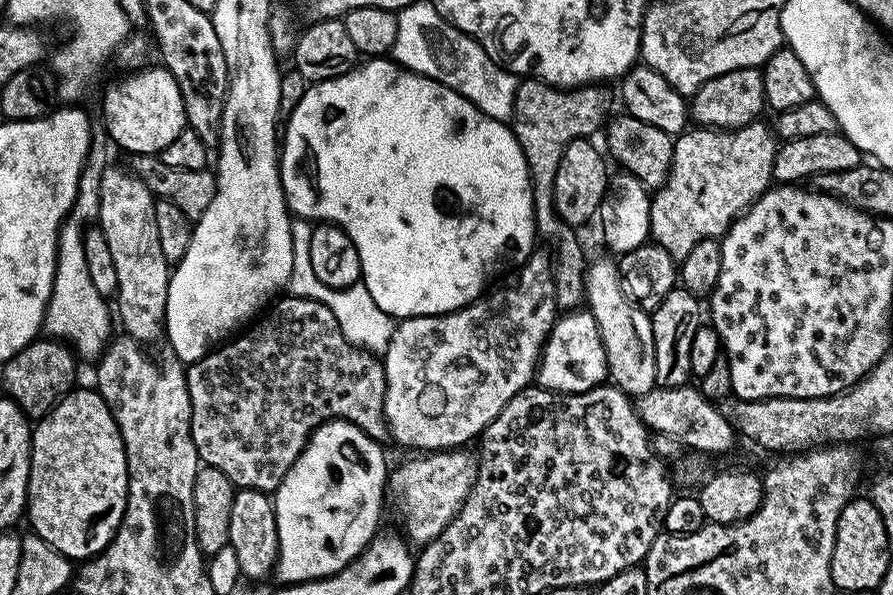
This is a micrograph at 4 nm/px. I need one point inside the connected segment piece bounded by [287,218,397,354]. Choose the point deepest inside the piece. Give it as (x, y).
(363, 323)

